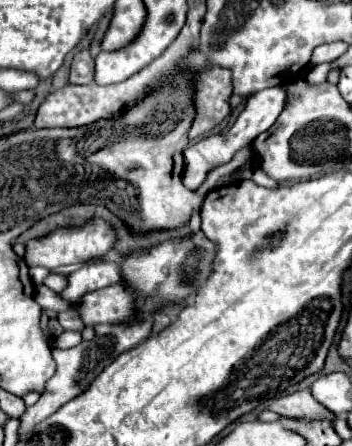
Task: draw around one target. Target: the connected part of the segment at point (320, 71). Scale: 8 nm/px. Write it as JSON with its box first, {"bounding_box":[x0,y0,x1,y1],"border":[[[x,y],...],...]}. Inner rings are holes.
{"bounding_box":[305,63,331,85],"border":[[[327,63],[327,65],[317,65],[317,67],[313,67],[313,69],[307,73],[305,81],[311,81],[311,85],[315,85],[315,83],[319,83],[319,81],[325,81],[329,69],[331,69],[331,63]]]}

